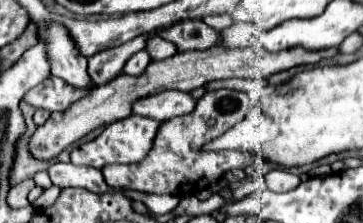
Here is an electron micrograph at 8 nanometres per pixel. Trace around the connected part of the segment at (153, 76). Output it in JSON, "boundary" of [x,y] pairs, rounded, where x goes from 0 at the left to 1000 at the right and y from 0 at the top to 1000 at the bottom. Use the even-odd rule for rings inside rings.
{"boundary":[[[598,211],[592,229],[521,229],[521,238],[488,238],[466,265],[449,274],[421,274],[405,318],[383,345],[361,345],[361,336],[328,336],[317,345],[306,372],[289,381],[267,381],[256,390],[229,444],[207,453],[185,498],[174,507],[140,507],[140,525],[129,534],[124,561],[102,570],[96,596],[80,623],[80,686],[107,713],[107,722],[135,722],[146,704],[157,704],[179,659],[190,659],[196,641],[218,632],[223,614],[234,614],[240,596],[262,587],[267,570],[289,570],[306,561],[328,534],[344,534],[350,516],[366,516],[366,462],[410,435],[410,426],[433,426],[444,408],[466,408],[466,399],[488,399],[504,417],[521,417],[532,399],[548,399],[559,381],[570,381],[576,363],[603,363],[603,354],[636,354],[636,345],[658,345],[658,354],[702,354],[702,363],[736,363],[747,336],[791,318],[802,300],[818,291],[868,291],[884,265],[912,265],[934,238],[934,211],[906,211],[906,220],[884,220],[884,229],[851,229],[840,211],[802,211],[791,229],[763,229],[747,238],[730,211]]]}

